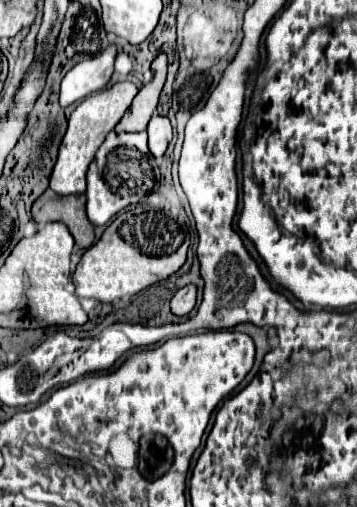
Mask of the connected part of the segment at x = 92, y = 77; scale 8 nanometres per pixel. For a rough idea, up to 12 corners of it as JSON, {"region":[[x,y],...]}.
{"region":[[116,47],[76,63],[62,79],[66,109],[100,91],[114,73]]}

